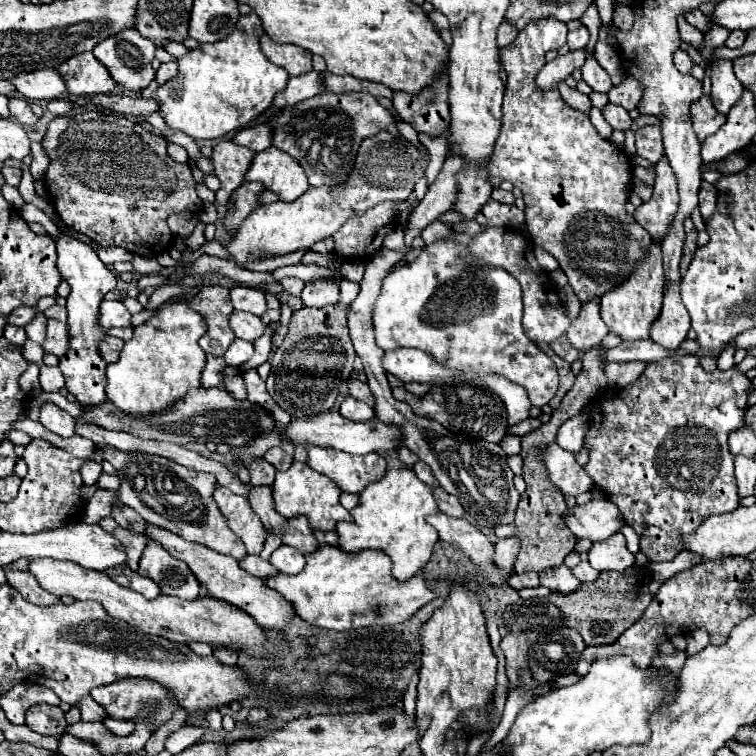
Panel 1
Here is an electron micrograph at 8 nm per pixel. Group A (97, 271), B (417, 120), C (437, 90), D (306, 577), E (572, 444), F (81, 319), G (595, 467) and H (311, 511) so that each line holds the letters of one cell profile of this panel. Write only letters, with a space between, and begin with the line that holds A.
A F
B C
D
E
G
H

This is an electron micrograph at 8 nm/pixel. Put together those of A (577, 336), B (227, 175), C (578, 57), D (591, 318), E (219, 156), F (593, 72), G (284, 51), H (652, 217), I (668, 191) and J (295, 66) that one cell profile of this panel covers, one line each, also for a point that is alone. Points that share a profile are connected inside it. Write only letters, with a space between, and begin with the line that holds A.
A D
B E
C
F
G J
H I

